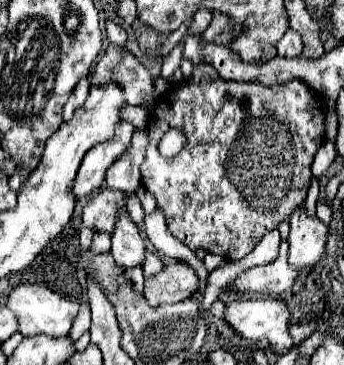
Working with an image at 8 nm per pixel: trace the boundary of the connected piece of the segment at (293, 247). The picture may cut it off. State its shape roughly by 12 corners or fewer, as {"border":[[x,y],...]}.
{"border":[[303,208],[291,216],[289,264],[309,274],[325,252],[327,226]]}

